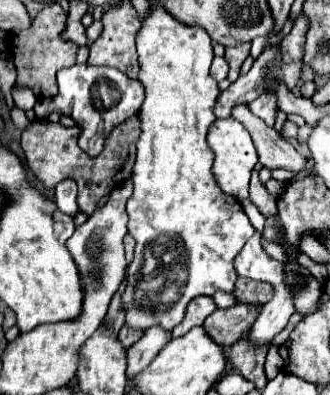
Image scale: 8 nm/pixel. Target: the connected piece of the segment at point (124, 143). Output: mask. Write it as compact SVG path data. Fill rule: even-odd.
M131 116L127 122L123 122L123 126L117 126L115 134L111 134L111 138L107 138L107 146L103 148L103 152L97 158L91 158L77 146L77 136L79 136L77 126L65 128L61 124L51 124L45 120L37 120L29 128L23 130L21 146L27 156L27 164L29 164L31 172L41 180L41 184L45 188L49 188L49 184L59 184L67 178L77 182L79 210L89 216L97 208L99 200L103 196L111 194L111 190L117 186L117 182L123 182L125 178L129 178L133 174L139 124L141 124L139 116ZM117 176L119 176L119 180L117 180Z

